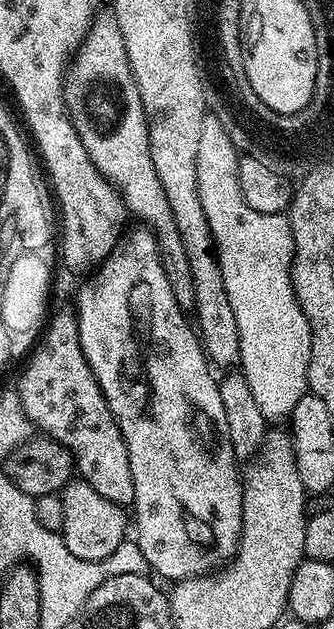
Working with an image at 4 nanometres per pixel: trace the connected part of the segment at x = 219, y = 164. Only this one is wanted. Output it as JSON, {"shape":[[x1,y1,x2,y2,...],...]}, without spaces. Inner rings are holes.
{"shape":[[214,116,206,117,203,124,203,136,199,136,199,156,197,157,197,163,199,164,199,200,203,200,203,212,207,212,207,224,211,224,213,239,217,242,217,255,219,256,219,264,223,268,223,285,227,287,227,300,231,300,231,312,235,312,235,324,239,324,239,348,241,349,239,370,240,373,244,374,247,380,247,388,251,388,252,394,255,395,255,401,259,403,259,412,263,412,266,420,273,420,273,418,288,419,293,413,295,404,299,404,299,400,309,389,307,368,311,356,311,324,301,310,301,305,295,296,295,288,293,287,293,233,291,232,289,219,285,214,255,212,255,208,251,208,251,204,247,204,247,200,243,200,243,192,239,188,239,176,237,175,238,157,239,150,233,146,231,137,224,130,223,124]]}

